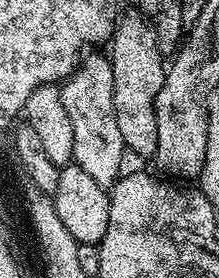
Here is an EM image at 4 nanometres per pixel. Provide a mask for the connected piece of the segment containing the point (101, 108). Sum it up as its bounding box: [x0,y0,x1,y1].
[59,55,126,190]

